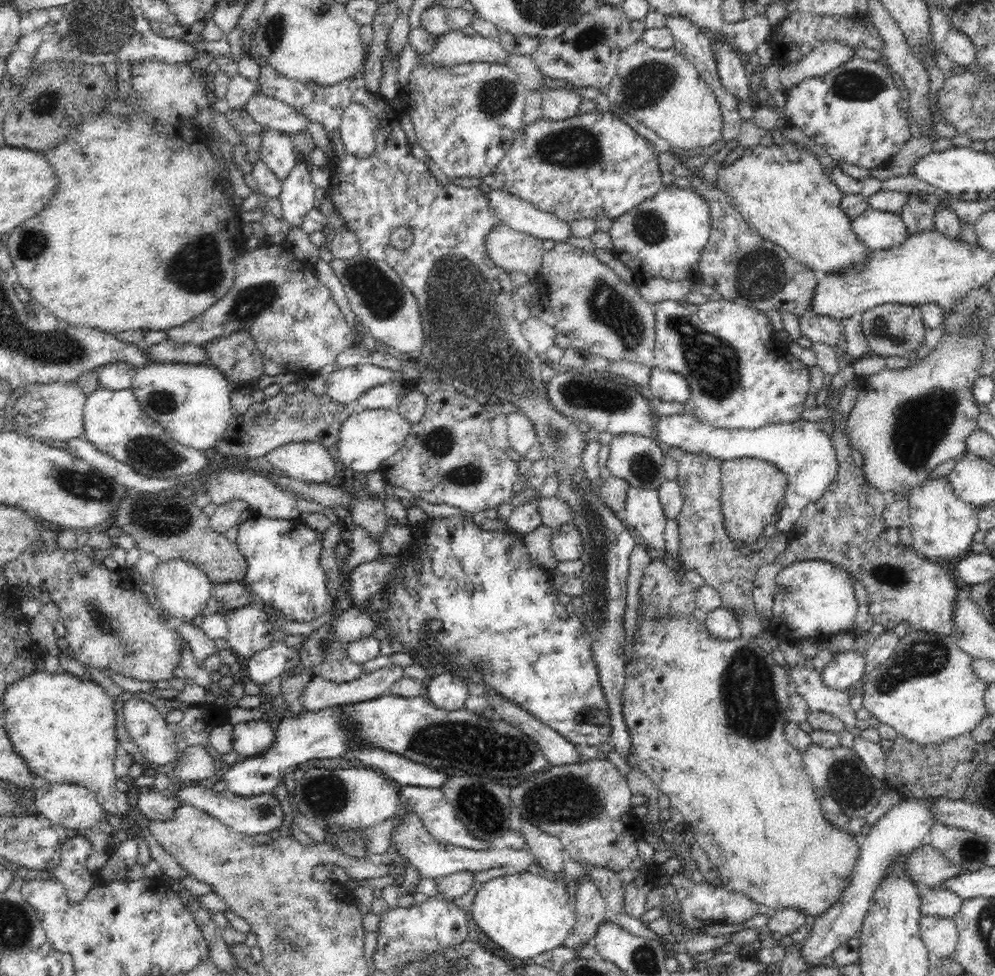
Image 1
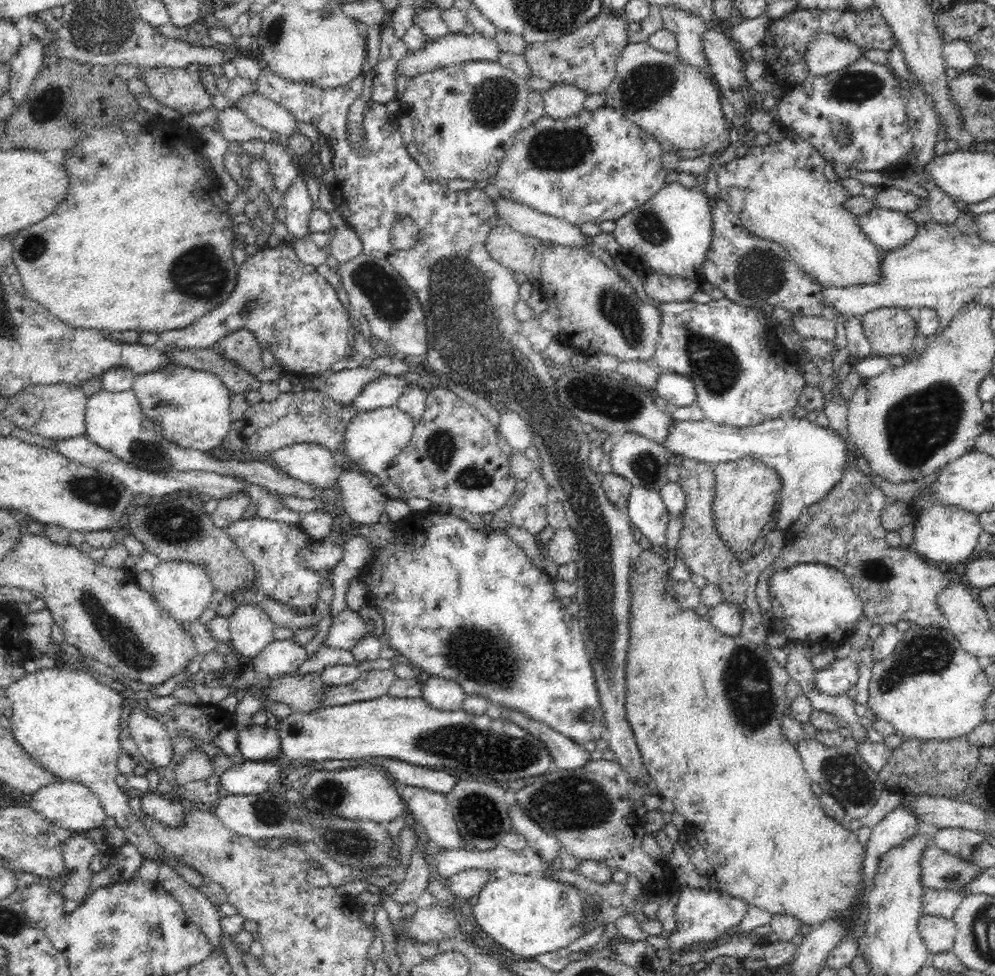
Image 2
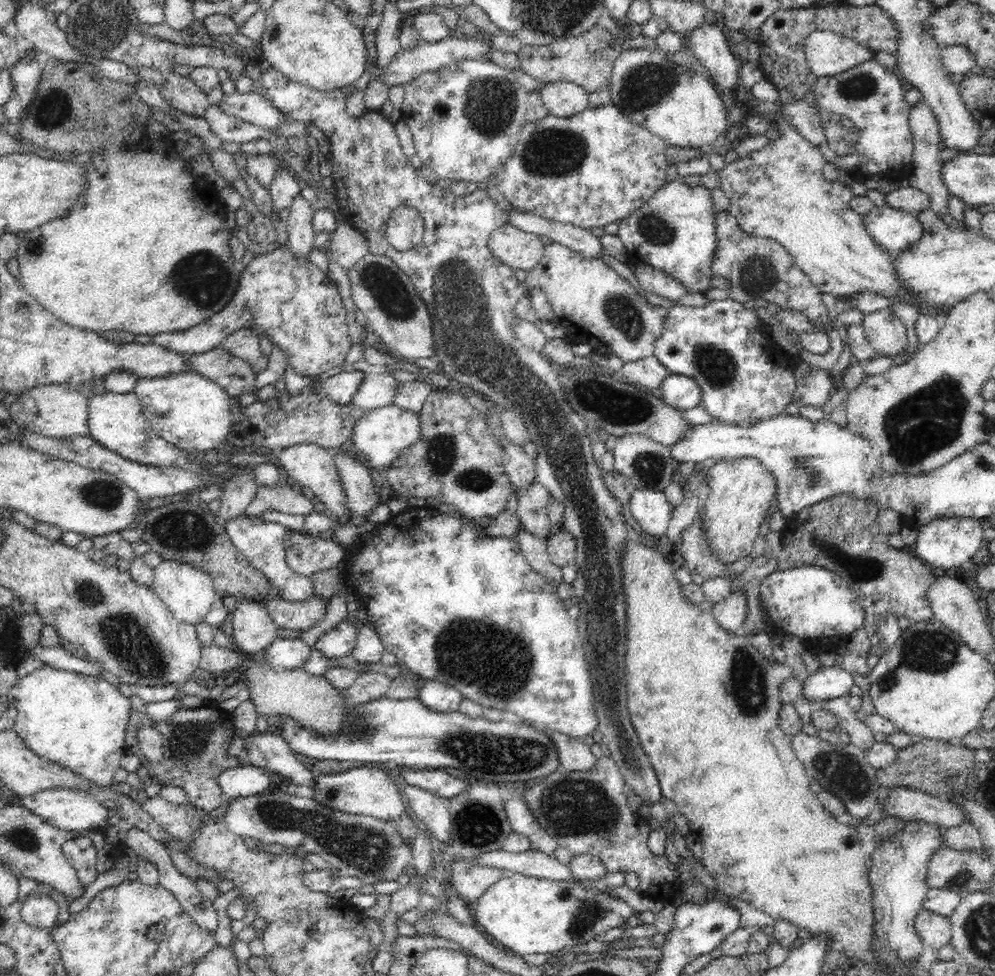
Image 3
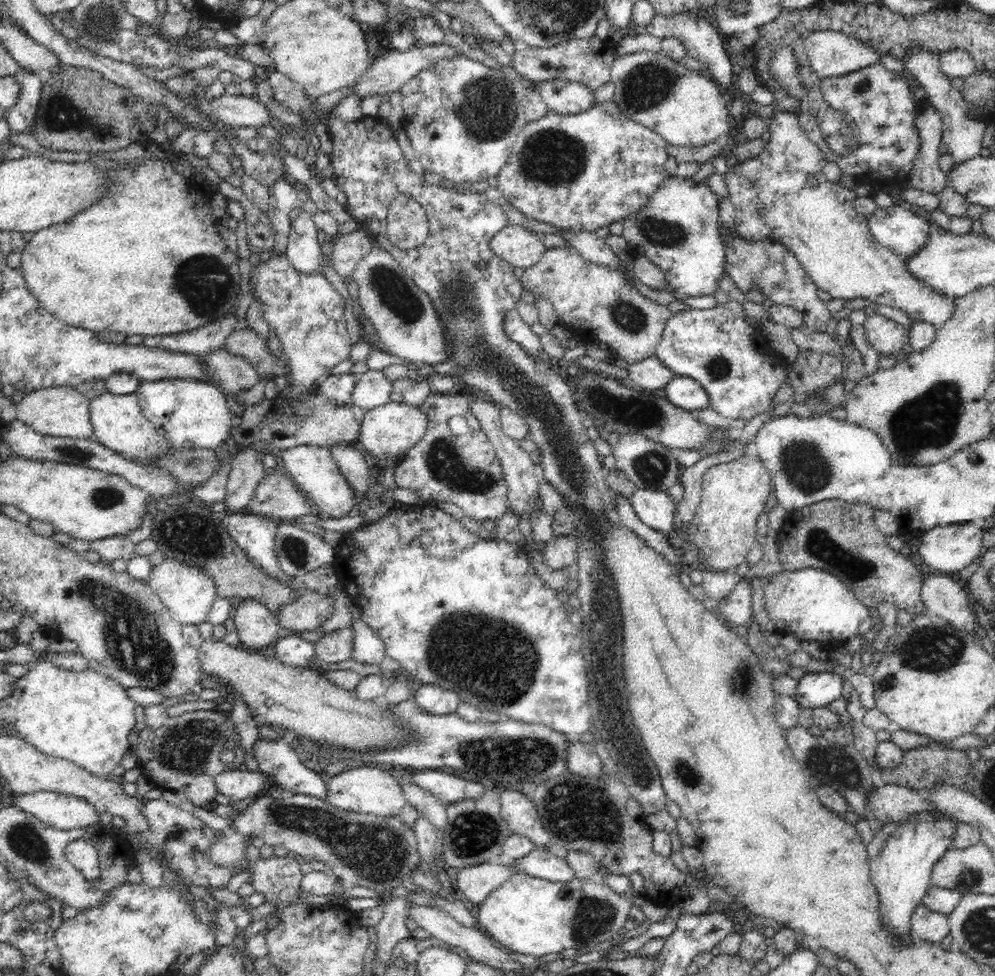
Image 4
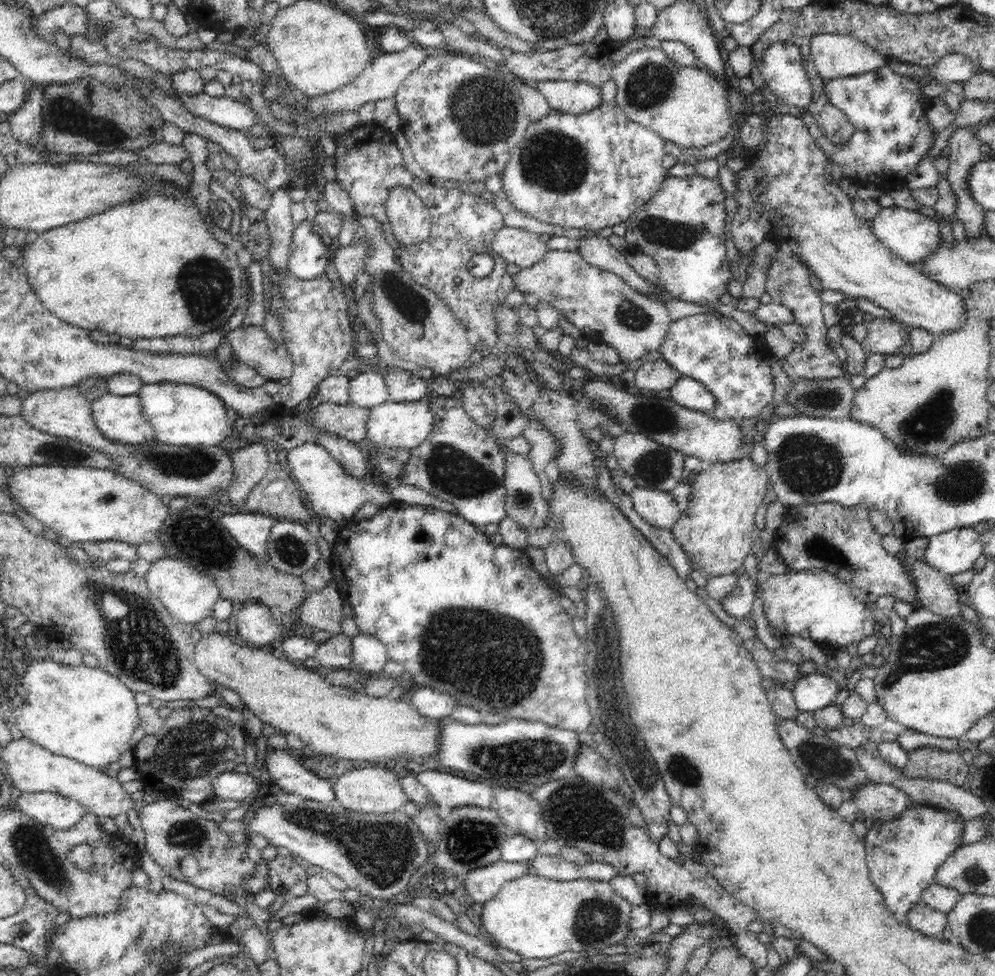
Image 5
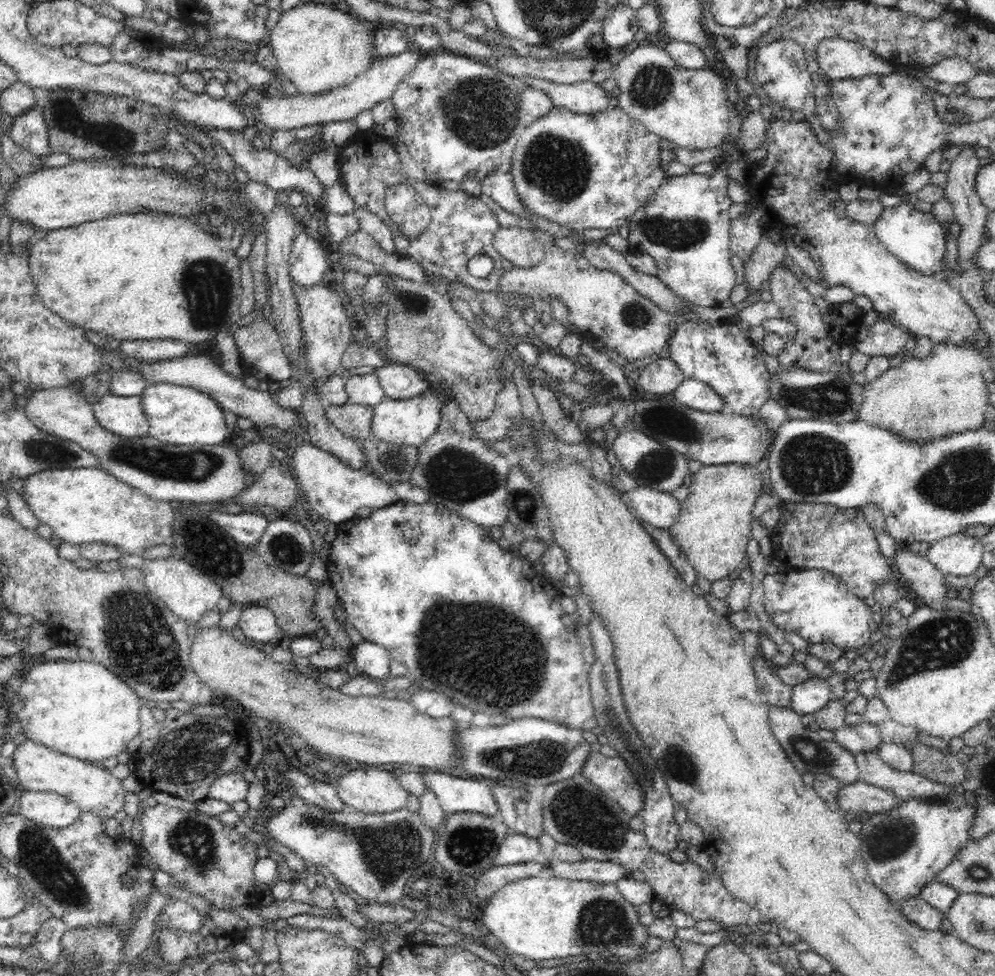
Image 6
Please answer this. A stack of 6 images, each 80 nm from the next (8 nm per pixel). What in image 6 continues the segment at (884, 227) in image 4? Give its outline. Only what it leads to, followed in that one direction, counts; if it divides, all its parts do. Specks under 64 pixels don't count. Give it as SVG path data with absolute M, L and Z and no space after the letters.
M912 203L886 207L873 224L873 230L881 246L900 262L926 276L938 274L935 268L942 262L946 250L946 237L941 224L931 212L916 209Z

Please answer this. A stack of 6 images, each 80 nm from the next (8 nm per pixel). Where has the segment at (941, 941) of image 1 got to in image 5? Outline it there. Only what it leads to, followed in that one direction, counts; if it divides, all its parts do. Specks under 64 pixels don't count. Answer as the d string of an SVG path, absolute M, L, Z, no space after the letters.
M920 900L908 910L905 921L912 930L941 940L947 925L947 915L932 910L926 906L924 901Z

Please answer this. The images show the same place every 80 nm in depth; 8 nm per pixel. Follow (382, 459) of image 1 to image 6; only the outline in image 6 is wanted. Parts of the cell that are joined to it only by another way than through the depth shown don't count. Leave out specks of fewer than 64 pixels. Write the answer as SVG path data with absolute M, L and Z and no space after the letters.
M432 388L424 394L420 394L420 396L414 396L414 398L396 400L386 397L373 408L370 436L373 439L383 440L390 444L398 443L419 447L436 432L440 422L443 402L444 397Z

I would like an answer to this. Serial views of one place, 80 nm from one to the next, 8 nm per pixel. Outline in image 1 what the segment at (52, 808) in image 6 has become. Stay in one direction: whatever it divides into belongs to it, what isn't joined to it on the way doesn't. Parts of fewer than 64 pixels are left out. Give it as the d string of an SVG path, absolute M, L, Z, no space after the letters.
M46 784L37 790L34 806L54 824L83 831L92 828L105 810L89 788L71 784Z

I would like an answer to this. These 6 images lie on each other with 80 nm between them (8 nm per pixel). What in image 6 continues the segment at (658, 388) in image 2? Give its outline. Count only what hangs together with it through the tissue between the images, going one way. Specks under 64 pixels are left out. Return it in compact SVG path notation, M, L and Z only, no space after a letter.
M685 378L671 398L684 406L711 413L726 411L725 402L718 393L706 384L692 378Z

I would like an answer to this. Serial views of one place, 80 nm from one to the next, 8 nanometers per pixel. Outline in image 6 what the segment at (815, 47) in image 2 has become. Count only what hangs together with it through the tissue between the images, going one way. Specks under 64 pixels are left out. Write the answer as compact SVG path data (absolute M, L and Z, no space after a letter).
M823 38L817 44L817 61L832 81L897 72L897 67L884 62L864 45L842 38Z

